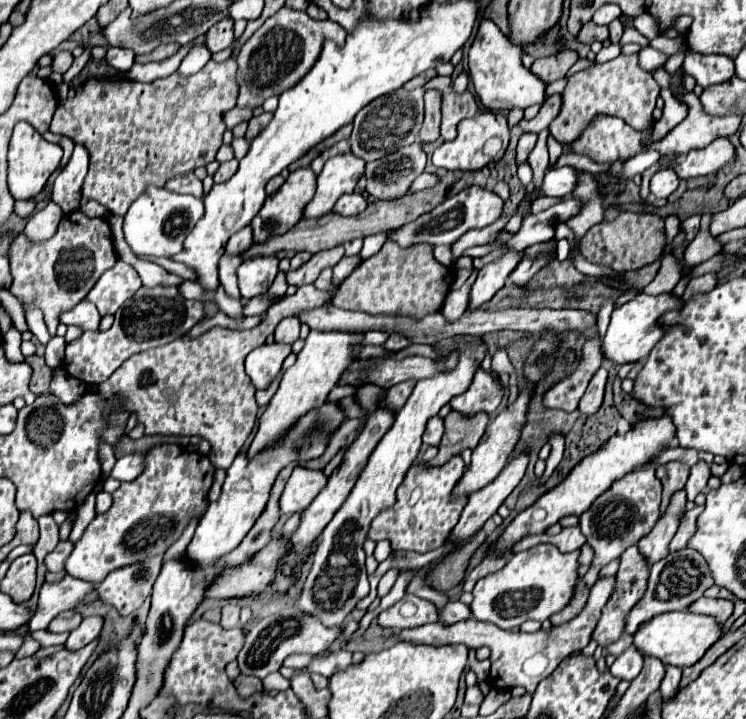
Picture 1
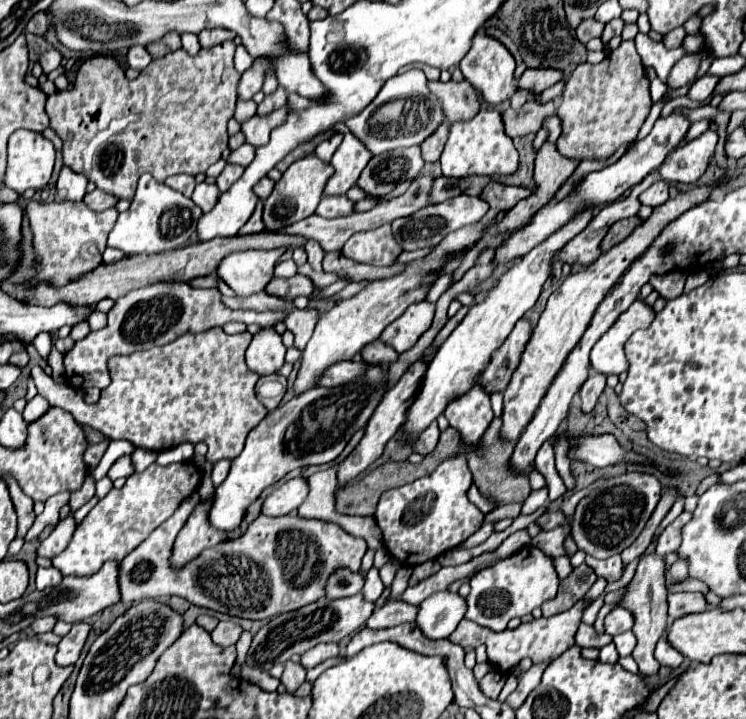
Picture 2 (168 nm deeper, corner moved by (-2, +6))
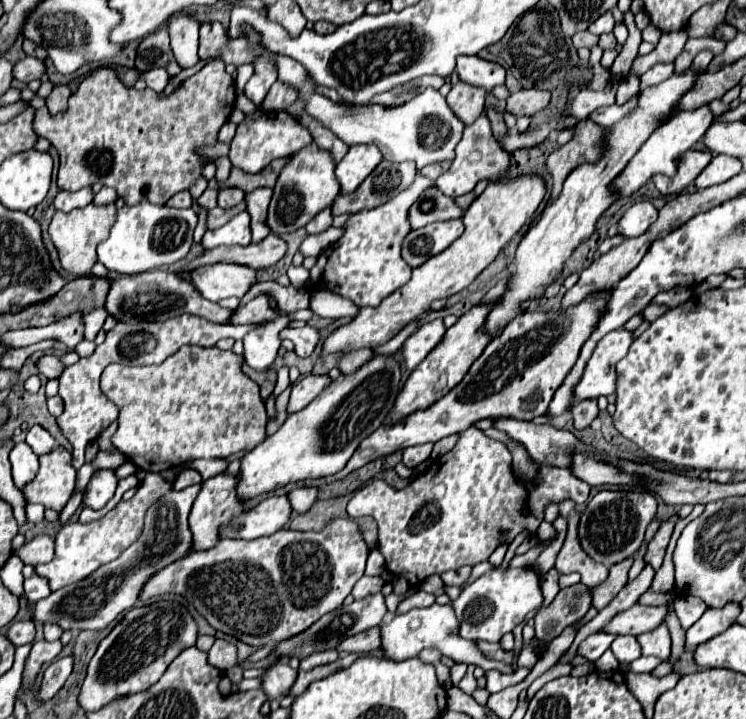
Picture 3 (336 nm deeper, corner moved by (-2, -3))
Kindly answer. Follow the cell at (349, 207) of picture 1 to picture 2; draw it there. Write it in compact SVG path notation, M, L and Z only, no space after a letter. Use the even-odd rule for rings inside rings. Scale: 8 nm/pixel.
M324 196L316 208L316 214L324 218L350 216L352 212L354 212L354 204L346 196Z

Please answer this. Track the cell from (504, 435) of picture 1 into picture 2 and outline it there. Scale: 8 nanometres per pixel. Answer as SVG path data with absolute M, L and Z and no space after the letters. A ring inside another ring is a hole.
M696 186L688 192L678 194L676 198L666 200L662 206L658 206L648 220L644 220L626 240L622 240L620 244L616 244L614 248L610 248L608 252L602 252L602 256L598 256L594 260L594 264L578 270L576 274L568 276L560 288L548 298L546 310L540 316L538 326L534 328L534 334L522 354L520 366L516 368L510 386L504 392L504 414L502 414L502 436L516 440L520 438L520 434L524 432L524 428L528 426L530 418L534 416L540 400L546 394L546 388L552 384L554 376L558 374L558 368L562 368L566 356L570 354L570 350L578 344L578 340L582 338L584 330L588 328L594 310L598 308L598 304L602 302L602 298L608 294L608 290L618 282L618 278L628 270L628 266L640 258L646 248L654 242L654 238L662 232L662 228L666 224L670 224L672 220L676 220L682 212L694 208L696 204L702 204L710 198L712 188L710 186Z

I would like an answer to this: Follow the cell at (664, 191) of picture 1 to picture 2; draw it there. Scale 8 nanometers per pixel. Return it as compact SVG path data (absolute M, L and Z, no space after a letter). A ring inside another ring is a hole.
M664 180L652 184L648 190L644 190L640 194L640 204L642 206L656 208L656 206L662 206L666 200L668 200L668 184Z

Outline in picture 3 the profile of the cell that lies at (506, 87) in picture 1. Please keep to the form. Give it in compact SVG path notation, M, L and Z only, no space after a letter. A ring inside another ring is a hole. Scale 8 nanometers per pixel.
M460 55L456 59L456 73L464 83L470 83L474 87L482 87L486 91L492 91L498 85L504 85L506 81L506 71L502 65L484 61L476 55ZM496 83L496 85L488 85Z

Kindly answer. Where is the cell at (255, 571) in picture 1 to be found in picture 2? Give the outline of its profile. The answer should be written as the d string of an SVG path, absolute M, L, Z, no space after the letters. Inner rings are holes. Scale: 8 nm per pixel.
M194 494L190 496L190 500L180 504L170 520L160 524L134 552L130 552L122 560L122 602L176 594L196 606L204 606L214 612L248 620L270 620L278 616L278 612L298 610L326 596L326 580L330 578L330 572L334 572L334 568L350 568L350 572L360 572L360 560L366 552L366 542L362 538L344 532L334 522L290 514L280 518L258 516L242 536L230 542L226 540L218 544L218 548L208 548L182 568L172 568L170 556L176 534L186 524L198 498L200 496ZM280 558L284 558L284 568Z

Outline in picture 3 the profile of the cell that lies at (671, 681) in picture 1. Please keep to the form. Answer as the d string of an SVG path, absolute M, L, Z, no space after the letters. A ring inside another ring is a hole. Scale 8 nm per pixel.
M660 625L658 629L650 633L638 635L638 643L642 645L642 655L654 655L662 661L668 661L670 657L670 631L666 625Z

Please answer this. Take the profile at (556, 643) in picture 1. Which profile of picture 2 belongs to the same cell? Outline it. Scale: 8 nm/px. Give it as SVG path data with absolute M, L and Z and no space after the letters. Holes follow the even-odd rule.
M578 602L574 604L570 610L562 612L562 614L556 614L552 618L538 618L538 620L532 620L528 624L520 624L518 628L514 630L502 630L502 632L492 632L492 630L486 630L470 620L462 620L456 628L456 632L450 636L450 640L454 644L460 644L460 646L480 646L480 644L486 644L486 652L488 652L488 660L496 664L498 670L502 672L508 672L512 670L522 658L532 658L532 662L546 662L546 660L554 660L558 658L562 652L566 652L570 646L574 646L574 634L580 626L580 620L582 620L582 612L584 612L584 602Z

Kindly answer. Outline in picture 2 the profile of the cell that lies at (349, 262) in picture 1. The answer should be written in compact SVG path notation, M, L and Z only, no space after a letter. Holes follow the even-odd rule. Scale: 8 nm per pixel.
M210 328L202 334L184 334L160 348L150 348L128 356L112 356L108 360L112 382L102 392L98 404L87 404L81 389L68 386L66 382L54 382L50 376L46 376L46 372L40 366L32 368L32 378L38 388L38 394L44 396L50 402L50 406L70 412L78 424L90 426L108 436L110 440L128 440L136 448L146 448L154 452L170 450L184 442L206 442L208 462L214 464L222 458L234 460L242 452L244 440L250 434L250 430L256 428L268 414L268 410L258 402L254 392L254 386L260 380L260 376L256 372L250 372L250 368L244 362L244 352L250 340L252 336L248 332L228 336L222 328Z

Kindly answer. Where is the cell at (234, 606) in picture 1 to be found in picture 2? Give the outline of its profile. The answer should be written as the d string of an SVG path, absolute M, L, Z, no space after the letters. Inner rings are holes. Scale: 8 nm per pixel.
M220 622L220 624L212 630L210 636L214 638L214 642L216 642L218 646L232 646L232 644L238 642L240 634L242 634L242 628L240 628L238 624L234 624L234 622Z

